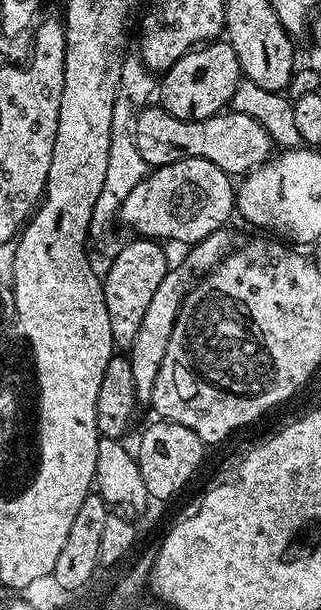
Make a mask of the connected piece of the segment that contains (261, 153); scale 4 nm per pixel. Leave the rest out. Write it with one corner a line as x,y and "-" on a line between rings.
149,105
138,112
133,128
136,148
145,165
150,168
171,165
184,159
206,159
211,161
211,165
219,165
219,169
223,169
230,177
244,177
257,167
262,167
275,151
273,139
255,117
232,109
225,109
205,120
181,120
159,105

